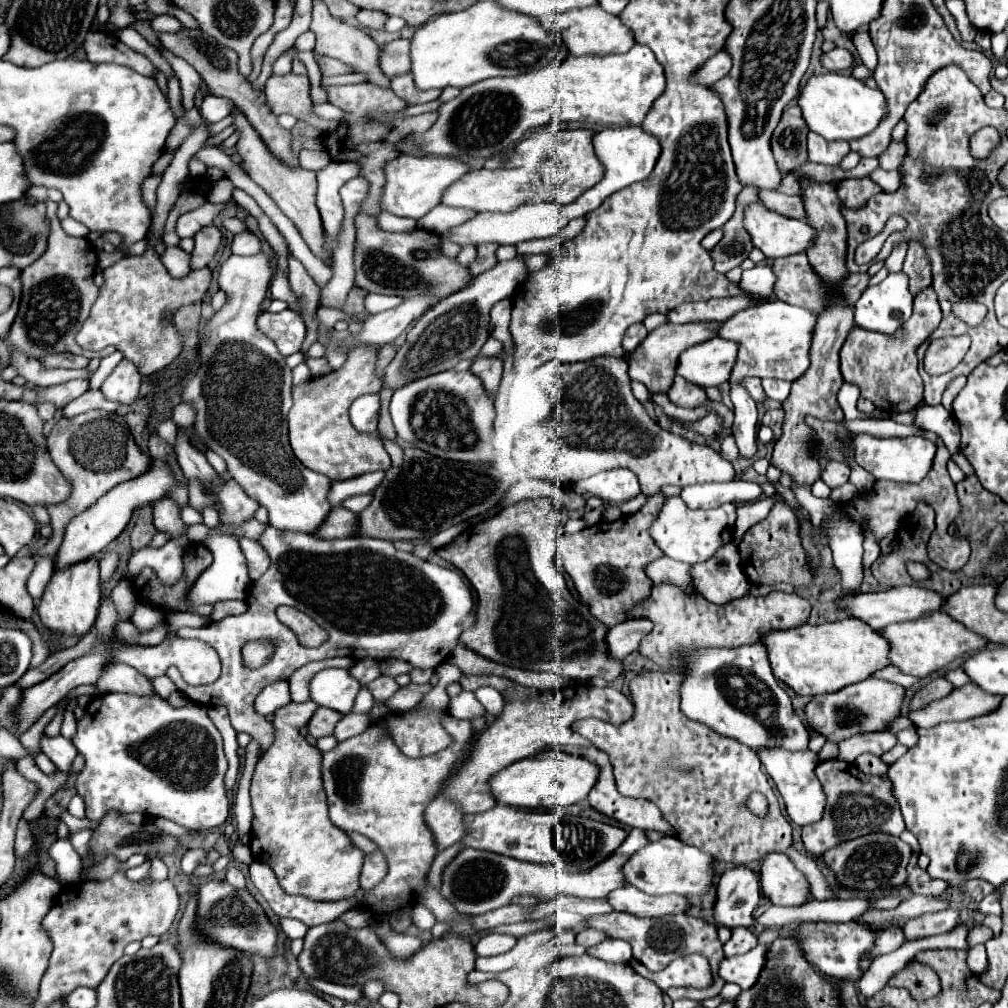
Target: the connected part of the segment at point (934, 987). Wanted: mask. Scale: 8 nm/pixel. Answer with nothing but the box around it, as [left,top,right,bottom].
[889,961,941,1001]

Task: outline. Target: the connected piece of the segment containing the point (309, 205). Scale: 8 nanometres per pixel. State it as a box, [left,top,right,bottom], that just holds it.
[235,113,329,265]

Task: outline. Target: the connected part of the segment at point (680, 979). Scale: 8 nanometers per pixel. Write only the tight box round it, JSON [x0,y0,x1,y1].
[629,955,713,991]

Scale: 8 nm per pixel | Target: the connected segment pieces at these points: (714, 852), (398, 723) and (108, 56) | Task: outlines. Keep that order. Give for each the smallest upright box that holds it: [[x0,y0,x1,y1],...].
[[573,673,837,901],[385,663,462,757],[83,31,155,77]]

